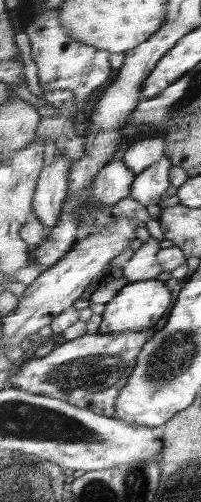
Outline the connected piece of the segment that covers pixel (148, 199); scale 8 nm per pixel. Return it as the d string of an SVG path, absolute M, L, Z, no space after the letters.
M165 156L143 173L136 175L130 197L144 207L157 205L165 198L167 189L171 187L170 169L173 166L174 163Z

